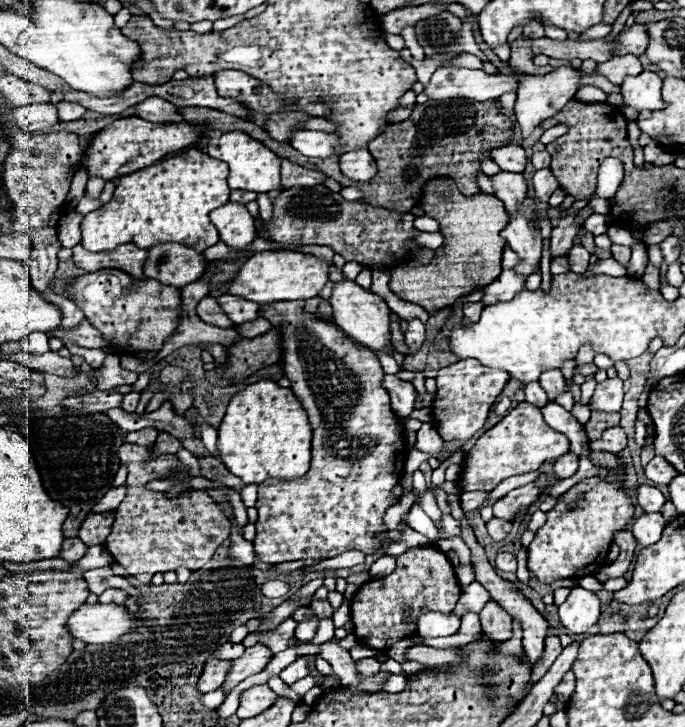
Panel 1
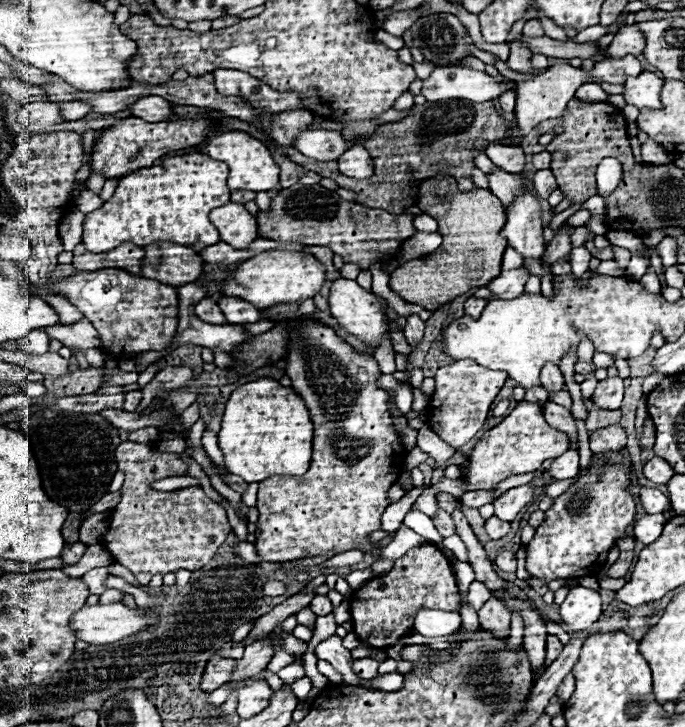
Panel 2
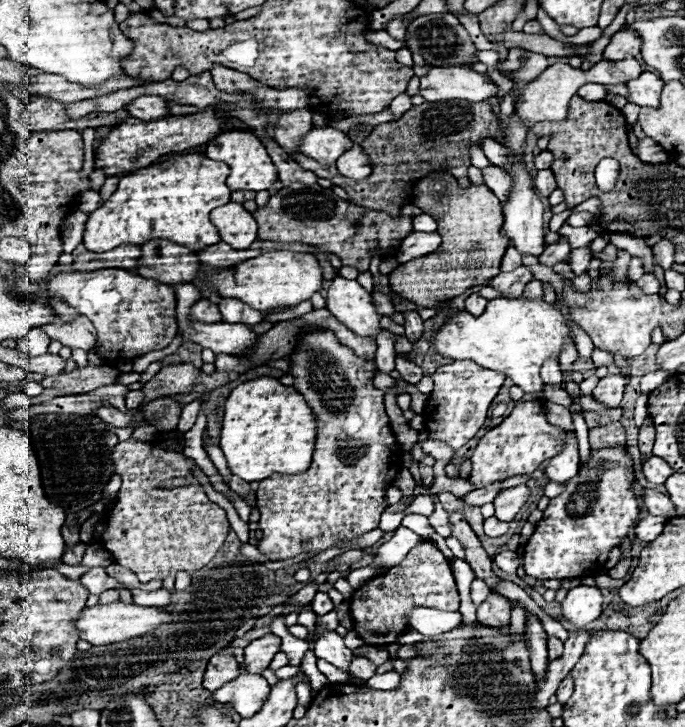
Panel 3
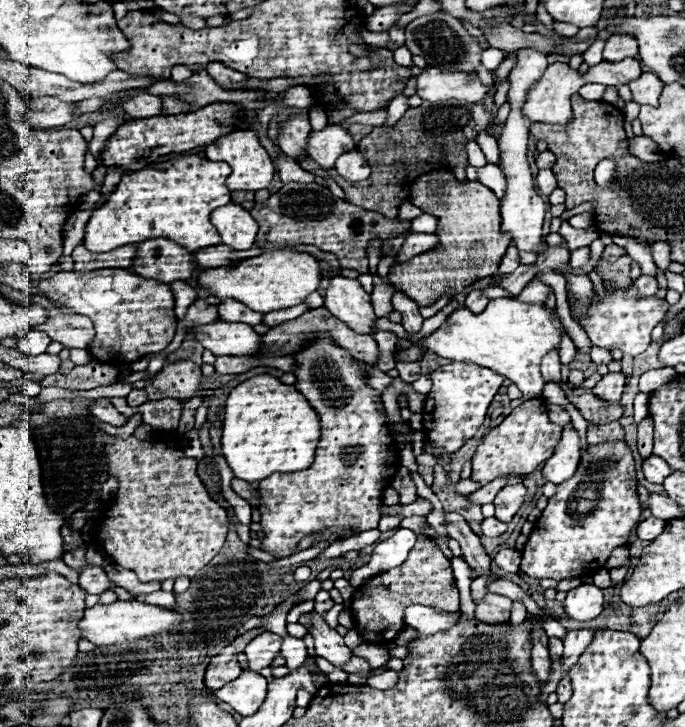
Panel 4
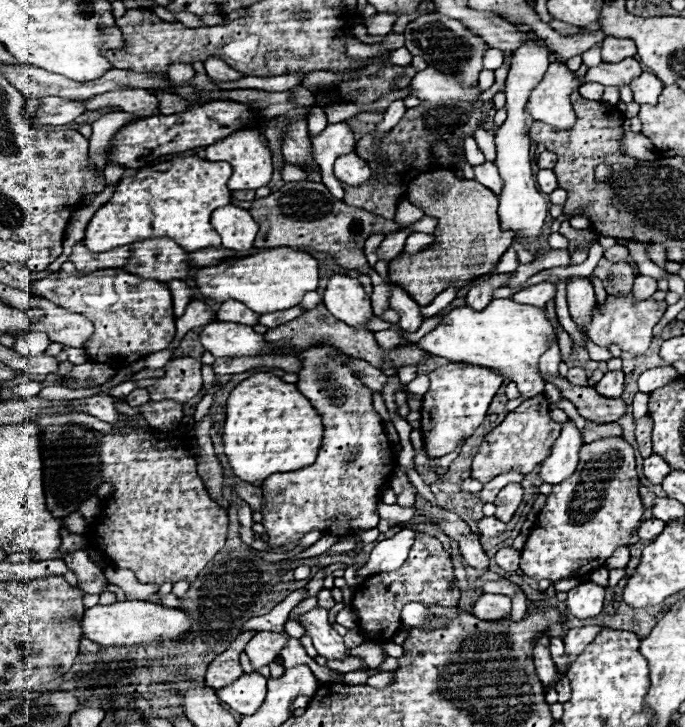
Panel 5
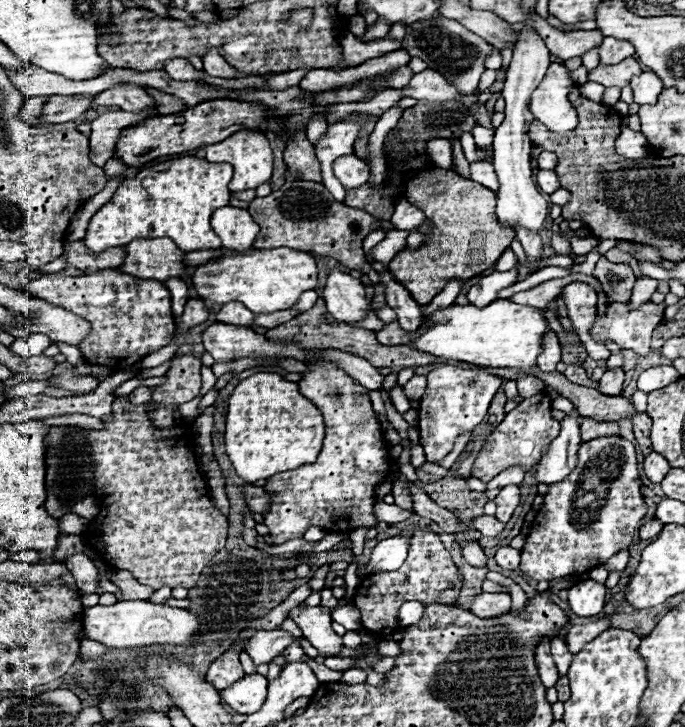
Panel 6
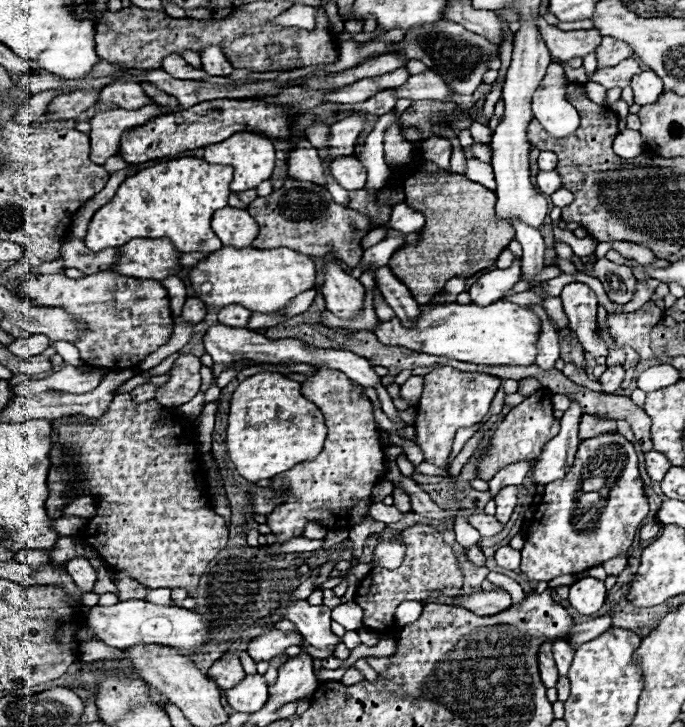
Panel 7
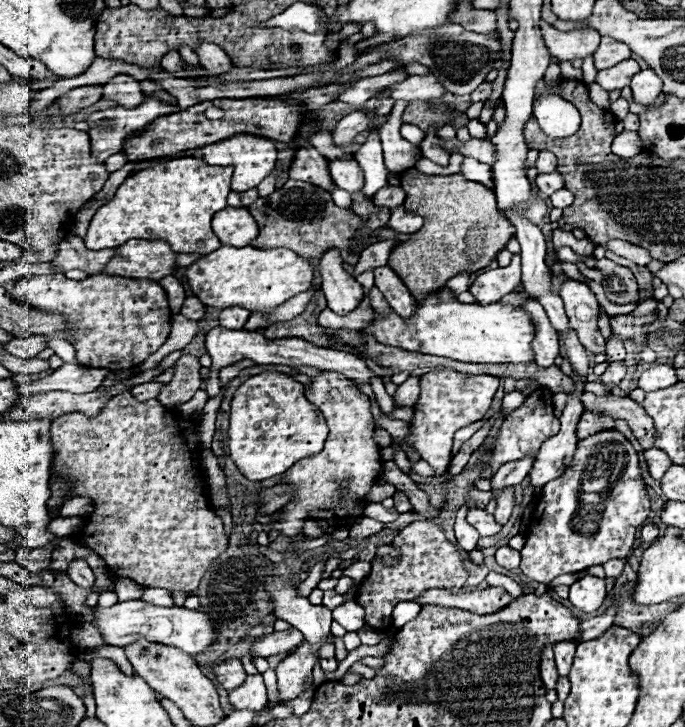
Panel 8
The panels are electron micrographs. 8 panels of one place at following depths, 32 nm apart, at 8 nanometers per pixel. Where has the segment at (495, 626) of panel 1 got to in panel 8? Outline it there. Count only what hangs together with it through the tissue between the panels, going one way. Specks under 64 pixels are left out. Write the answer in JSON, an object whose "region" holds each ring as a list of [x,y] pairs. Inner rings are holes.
{"region":[[[488,588],[488,590],[476,590],[476,592],[460,592],[460,594],[450,594],[446,590],[428,590],[424,596],[416,598],[414,602],[418,604],[438,604],[438,606],[448,606],[448,608],[462,608],[470,610],[474,614],[494,614],[506,604],[510,604],[510,594],[504,588]]]}

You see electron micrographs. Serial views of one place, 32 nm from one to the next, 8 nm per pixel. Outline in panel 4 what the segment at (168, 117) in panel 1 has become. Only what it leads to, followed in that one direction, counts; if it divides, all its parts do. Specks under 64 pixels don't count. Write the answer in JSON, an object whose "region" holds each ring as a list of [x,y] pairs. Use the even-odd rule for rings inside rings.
{"region":[[[144,92],[128,98],[122,104],[122,108],[130,118],[154,118],[160,114],[164,116],[160,96],[152,96],[152,94],[144,94]]]}

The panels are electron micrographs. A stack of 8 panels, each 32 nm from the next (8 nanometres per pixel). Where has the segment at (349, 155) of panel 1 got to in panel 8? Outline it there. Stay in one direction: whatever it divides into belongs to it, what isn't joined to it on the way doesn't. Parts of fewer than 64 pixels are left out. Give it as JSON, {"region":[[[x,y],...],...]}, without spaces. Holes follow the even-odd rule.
{"region":[[[332,160],[330,162],[330,174],[332,180],[348,192],[358,192],[364,188],[364,170],[360,164],[352,160]]]}

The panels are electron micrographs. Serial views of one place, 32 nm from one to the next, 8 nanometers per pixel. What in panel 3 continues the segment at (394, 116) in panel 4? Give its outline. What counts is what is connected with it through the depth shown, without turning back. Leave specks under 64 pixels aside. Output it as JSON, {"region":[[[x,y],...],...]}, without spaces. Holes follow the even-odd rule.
{"region":[[[400,94],[400,96],[390,104],[390,110],[400,118],[404,112],[408,112],[410,106],[412,106],[412,96],[410,96],[410,94]]]}

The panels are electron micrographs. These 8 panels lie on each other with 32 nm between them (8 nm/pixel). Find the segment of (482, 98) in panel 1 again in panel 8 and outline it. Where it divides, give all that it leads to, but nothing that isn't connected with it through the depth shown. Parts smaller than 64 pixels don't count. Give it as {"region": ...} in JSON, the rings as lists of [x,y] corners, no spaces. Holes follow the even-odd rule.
{"region":[[[428,72],[426,76],[408,76],[402,84],[384,88],[382,92],[388,92],[390,98],[394,100],[436,100],[442,98],[446,94],[446,90],[442,88],[442,82]]]}

